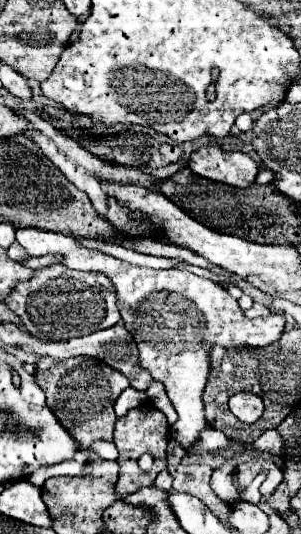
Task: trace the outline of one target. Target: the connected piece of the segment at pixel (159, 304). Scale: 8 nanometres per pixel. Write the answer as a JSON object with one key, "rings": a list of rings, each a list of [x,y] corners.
{"rings":[[[17,229],[17,241],[31,257],[61,253],[69,269],[97,271],[113,281],[119,295],[117,307],[121,311],[123,325],[135,337],[139,347],[139,363],[151,373],[153,379],[165,385],[167,395],[179,415],[177,423],[171,425],[171,435],[185,449],[199,441],[199,433],[203,433],[203,429],[211,429],[205,419],[205,405],[201,399],[209,375],[211,347],[265,347],[275,343],[283,333],[283,315],[269,313],[267,317],[249,319],[243,315],[237,299],[233,299],[223,285],[197,277],[189,271],[135,267],[101,251],[85,249],[77,245],[71,235],[47,229]]]}

